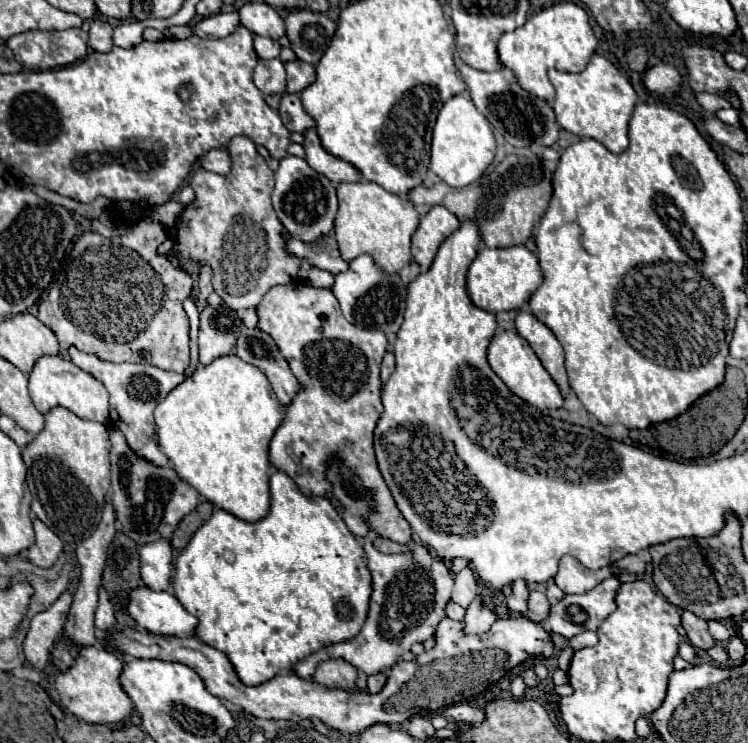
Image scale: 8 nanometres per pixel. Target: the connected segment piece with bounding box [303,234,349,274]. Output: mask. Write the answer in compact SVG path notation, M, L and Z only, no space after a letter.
M329 234L327 238L323 238L321 242L317 242L315 246L311 246L311 250L305 248L303 258L307 258L313 266L327 270L331 274L339 274L343 270L347 270L347 262L341 258L339 250L337 250L337 242L335 242L335 234Z

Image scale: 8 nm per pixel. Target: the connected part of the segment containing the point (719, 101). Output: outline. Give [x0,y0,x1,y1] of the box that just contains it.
[697,92,731,112]

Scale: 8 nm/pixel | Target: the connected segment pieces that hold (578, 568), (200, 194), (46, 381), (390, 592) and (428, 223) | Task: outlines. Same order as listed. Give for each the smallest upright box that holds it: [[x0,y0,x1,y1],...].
[[553,556,613,594],[171,136,301,312],[29,356,109,424],[291,532,453,678],[411,206,461,272]]

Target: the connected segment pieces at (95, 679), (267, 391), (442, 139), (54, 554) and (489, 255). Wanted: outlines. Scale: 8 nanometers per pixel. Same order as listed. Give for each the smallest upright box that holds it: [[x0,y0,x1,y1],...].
[[55,646,133,726],[155,356,283,522],[431,94,495,188],[27,516,63,568],[467,246,543,314]]

